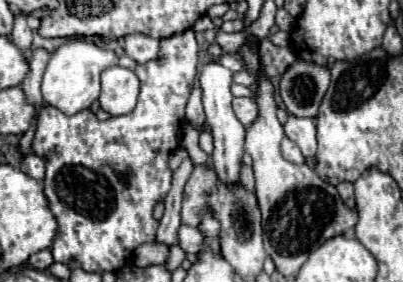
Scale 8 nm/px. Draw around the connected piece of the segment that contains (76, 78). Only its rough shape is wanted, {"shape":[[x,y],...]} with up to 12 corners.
{"shape":[[69,38],[49,58],[43,100],[65,114],[101,94],[117,56]]}

